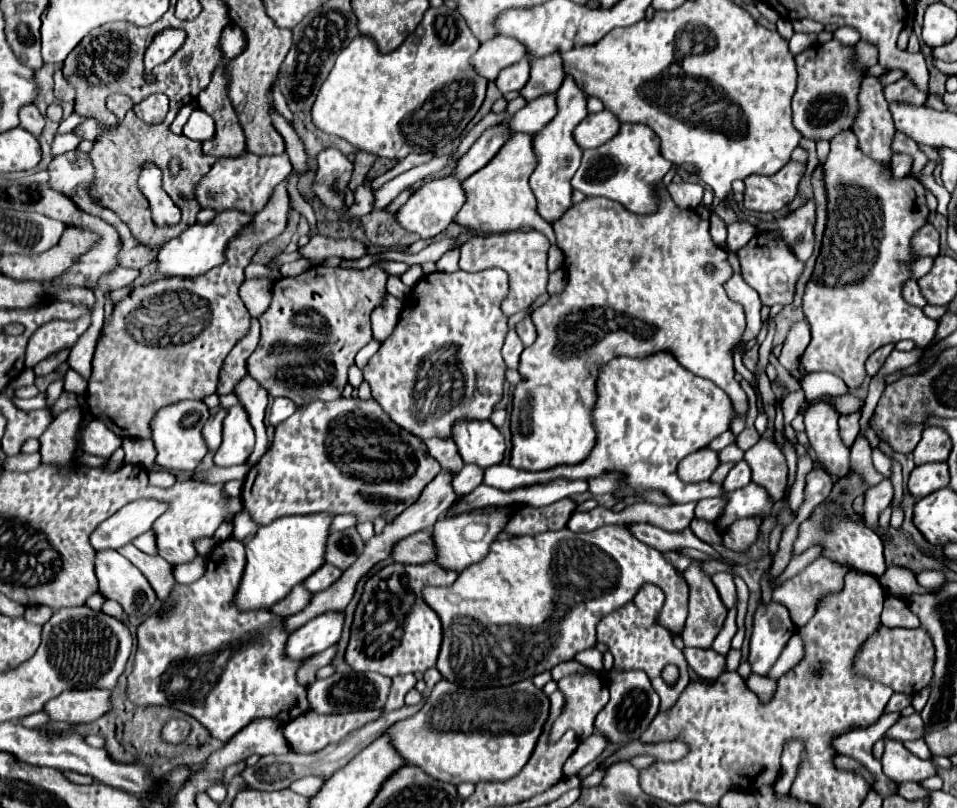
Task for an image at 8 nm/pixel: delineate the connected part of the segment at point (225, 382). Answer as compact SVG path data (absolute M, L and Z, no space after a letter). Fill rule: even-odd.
M251 318L249 332L233 346L233 350L225 358L225 364L221 366L219 384L217 384L219 394L233 392L237 382L247 374L247 358L257 348L257 342L259 342L259 320Z

